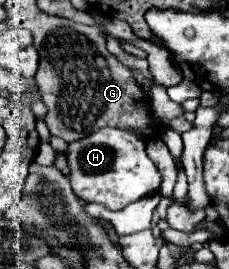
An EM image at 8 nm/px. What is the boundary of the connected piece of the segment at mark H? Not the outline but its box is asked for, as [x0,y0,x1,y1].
[65,128,161,210]

